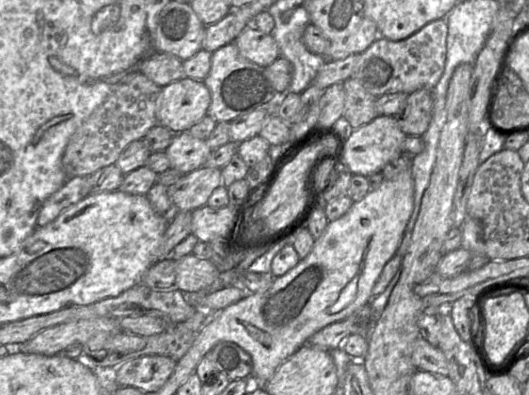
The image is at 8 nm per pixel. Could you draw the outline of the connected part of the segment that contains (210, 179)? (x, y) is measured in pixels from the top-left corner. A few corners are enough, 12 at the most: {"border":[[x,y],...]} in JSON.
{"border":[[202,166],[166,186],[178,211],[206,205],[221,169]]}

